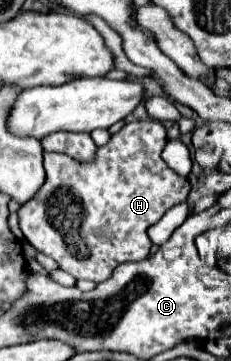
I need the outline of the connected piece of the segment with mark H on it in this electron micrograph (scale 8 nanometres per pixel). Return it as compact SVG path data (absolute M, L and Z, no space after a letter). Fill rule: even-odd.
M159 120L129 122L109 142L97 148L93 162L77 162L67 154L45 152L47 180L41 190L19 208L19 228L23 236L43 254L59 262L61 270L69 272L77 280L105 282L115 266L121 262L139 262L149 256L151 240L147 228L161 220L161 216L187 200L191 184L187 178L173 172L161 158L163 146L167 144L165 128Z

